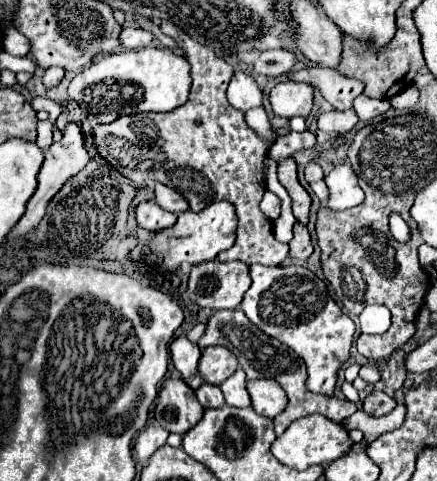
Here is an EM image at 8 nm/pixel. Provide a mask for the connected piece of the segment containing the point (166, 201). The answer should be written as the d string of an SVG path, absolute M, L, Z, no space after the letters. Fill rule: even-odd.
M156 183L154 193L156 193L154 199L156 199L156 203L158 203L162 209L168 209L168 211L172 211L172 213L176 213L176 215L180 215L180 213L184 213L184 211L190 209L188 201L186 201L178 191L174 191L174 189L170 189L170 187L162 185L162 183Z

